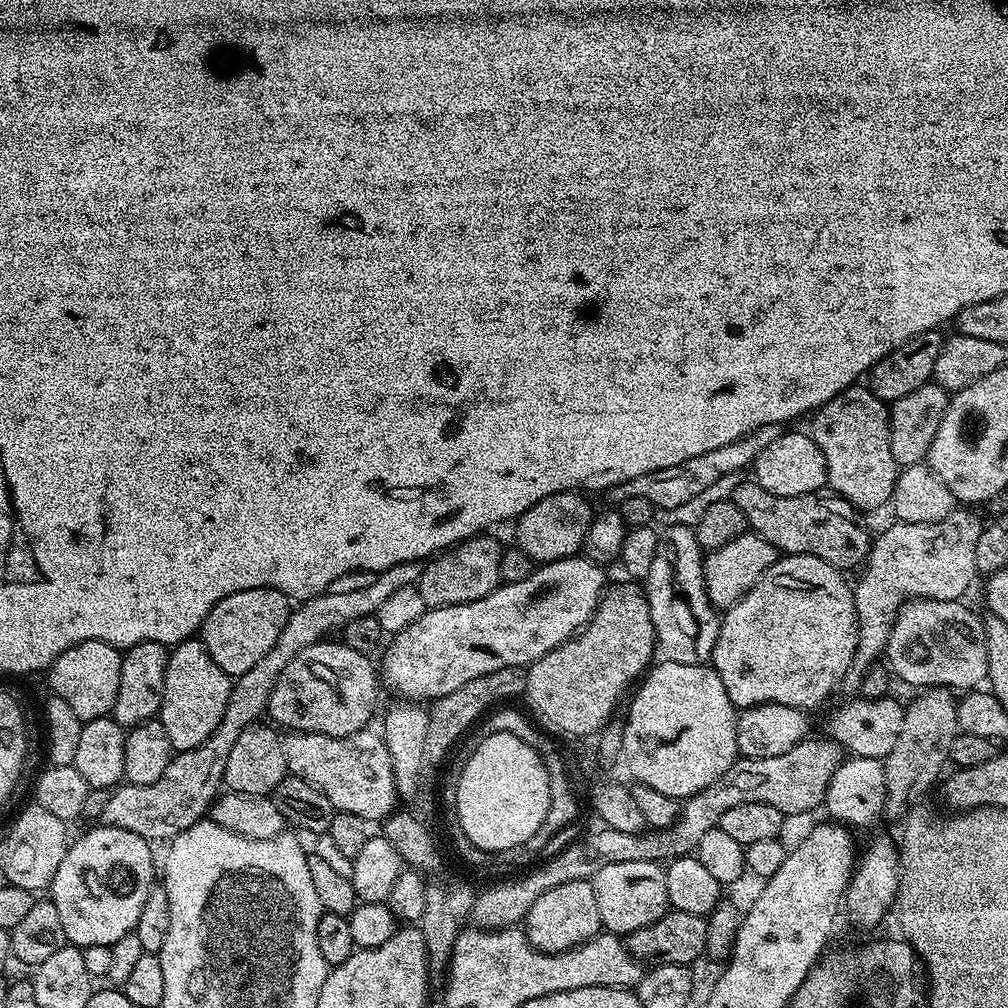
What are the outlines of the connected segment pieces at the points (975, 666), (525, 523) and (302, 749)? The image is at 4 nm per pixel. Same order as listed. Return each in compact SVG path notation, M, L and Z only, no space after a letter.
M912 600L906 602L896 613L892 633L888 639L886 660L892 663L890 672L893 677L905 680L908 684L919 686L980 686L987 681L988 663L986 662L986 642L984 641L983 622L975 616L960 600Z
M579 491L559 492L550 494L530 510L523 512L516 517L514 527L516 527L515 547L521 548L537 565L553 564L556 560L565 560L577 555L583 549L586 530L590 530L590 522L594 515L594 508L588 505L589 497Z
M289 731L283 737L289 773L322 790L335 811L358 814L358 818L369 822L387 820L398 808L394 766L383 735L372 731L355 732L352 736Z

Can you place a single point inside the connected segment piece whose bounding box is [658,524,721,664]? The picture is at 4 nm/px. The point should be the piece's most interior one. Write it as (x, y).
(682, 549)

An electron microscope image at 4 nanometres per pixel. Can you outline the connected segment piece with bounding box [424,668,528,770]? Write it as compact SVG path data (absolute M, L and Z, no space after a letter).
M507 668L494 670L494 674L486 674L482 678L474 678L474 682L466 682L458 690L435 701L428 712L428 729L424 743L424 767L431 770L435 764L443 765L446 757L453 751L454 745L487 713L495 709L495 704L508 700L511 696L523 697L526 686L527 671L523 668Z

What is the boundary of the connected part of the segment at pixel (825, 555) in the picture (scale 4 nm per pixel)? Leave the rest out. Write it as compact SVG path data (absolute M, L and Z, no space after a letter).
M755 479L740 480L733 486L730 492L730 499L742 514L746 514L746 522L749 529L761 536L770 546L776 548L777 553L789 556L813 556L822 558L830 566L841 570L848 568L859 569L868 559L868 549L870 547L870 535L866 529L860 525L857 509L853 508L848 501L835 494L802 494L801 496L779 496L770 494L770 490L762 490L762 486L757 484Z

